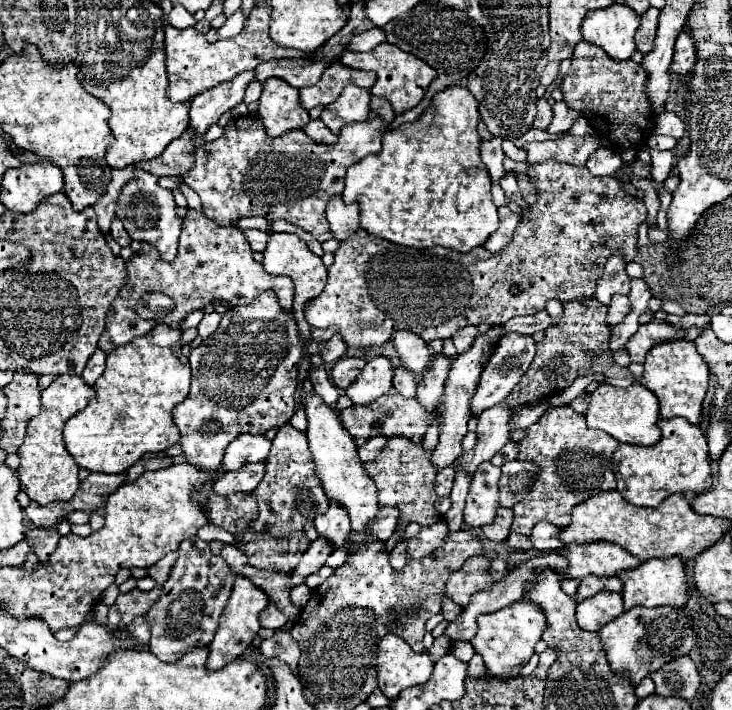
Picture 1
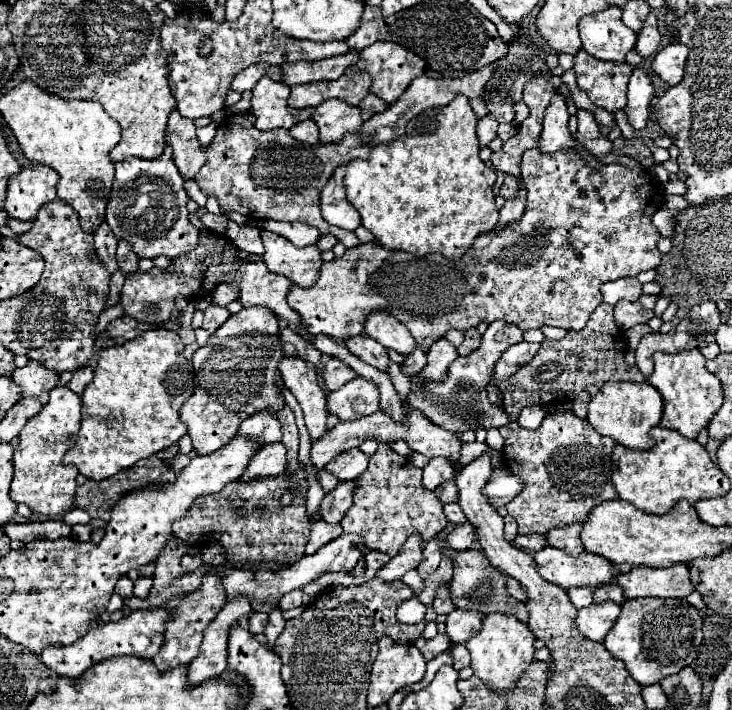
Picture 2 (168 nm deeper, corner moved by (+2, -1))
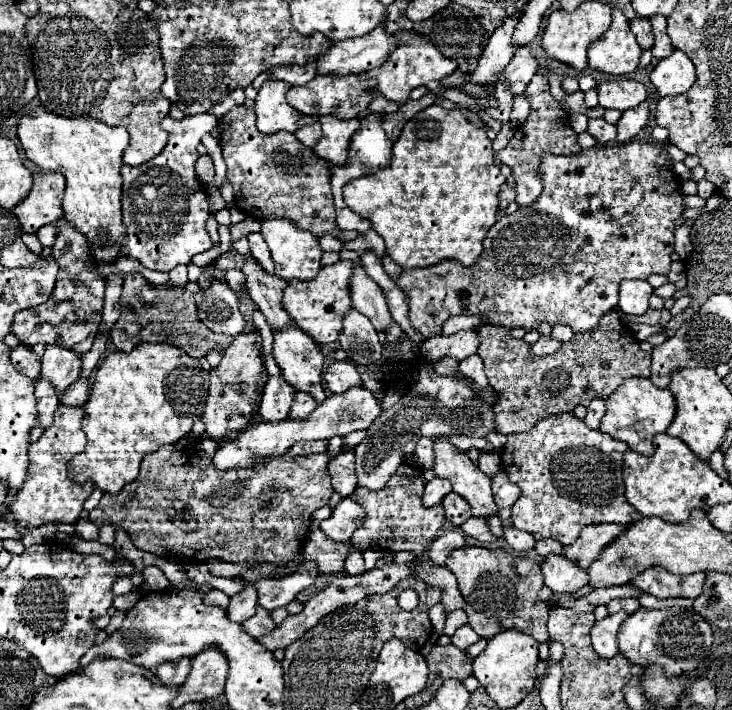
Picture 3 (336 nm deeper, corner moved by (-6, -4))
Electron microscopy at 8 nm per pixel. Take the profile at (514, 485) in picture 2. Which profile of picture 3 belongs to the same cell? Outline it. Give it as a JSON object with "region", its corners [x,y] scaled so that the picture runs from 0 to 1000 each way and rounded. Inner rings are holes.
{"region":[[[682,663],[682,669],[673,672],[673,697],[676,697],[679,714],[687,717],[687,714],[698,714],[706,706],[706,700],[712,697],[712,692],[704,680],[695,677],[690,663]]]}

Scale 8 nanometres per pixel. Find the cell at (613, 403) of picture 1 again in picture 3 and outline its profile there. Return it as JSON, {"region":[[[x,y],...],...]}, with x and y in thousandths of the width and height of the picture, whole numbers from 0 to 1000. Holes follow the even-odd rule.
{"region":[[[862,531],[854,534],[829,562],[827,562],[829,579],[821,590],[821,601],[829,613],[837,618],[854,621],[865,635],[876,641],[892,641],[892,613],[911,607],[922,587],[922,559],[914,548],[898,548],[889,534],[878,531]]]}

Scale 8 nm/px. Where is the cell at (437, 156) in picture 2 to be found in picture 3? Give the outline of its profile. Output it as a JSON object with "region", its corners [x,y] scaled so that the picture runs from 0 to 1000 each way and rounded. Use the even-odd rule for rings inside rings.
{"region":[[[589,148],[559,168],[537,204],[534,232],[512,241],[510,246],[496,246],[477,255],[469,263],[471,286],[496,308],[510,314],[510,323],[523,334],[529,359],[551,379],[589,376],[608,365],[622,365],[630,373],[643,373],[652,368],[660,337],[668,320],[679,311],[682,292],[682,263],[690,249],[676,232],[676,218],[671,213],[671,196],[663,182],[649,179],[633,162],[633,156],[611,156],[600,148]]]}

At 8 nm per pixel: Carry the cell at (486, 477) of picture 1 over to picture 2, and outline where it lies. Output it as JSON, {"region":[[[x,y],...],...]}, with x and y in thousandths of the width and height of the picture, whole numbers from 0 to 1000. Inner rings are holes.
{"region":[[[638,732],[633,738],[624,738],[619,749],[613,749],[613,758],[608,761],[608,769],[622,772],[622,775],[638,775],[646,769],[649,761],[649,741]]]}

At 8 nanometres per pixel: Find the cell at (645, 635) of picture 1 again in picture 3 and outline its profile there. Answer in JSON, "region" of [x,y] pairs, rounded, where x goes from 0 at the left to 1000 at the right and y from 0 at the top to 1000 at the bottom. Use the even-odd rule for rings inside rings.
{"region":[[[876,855],[854,872],[846,886],[846,914],[867,937],[903,937],[914,954],[952,942],[974,908],[971,880],[947,858],[881,858]]]}

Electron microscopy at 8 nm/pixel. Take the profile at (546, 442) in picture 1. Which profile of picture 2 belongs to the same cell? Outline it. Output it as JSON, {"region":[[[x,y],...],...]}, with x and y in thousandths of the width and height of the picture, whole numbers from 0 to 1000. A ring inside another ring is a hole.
{"region":[[[780,577],[753,580],[734,606],[712,603],[704,594],[682,603],[690,617],[687,648],[717,685],[695,710],[695,724],[706,732],[709,752],[742,752],[750,744],[775,744],[799,735],[807,715],[827,704],[840,704],[835,679],[835,637],[840,623],[824,614]]]}

